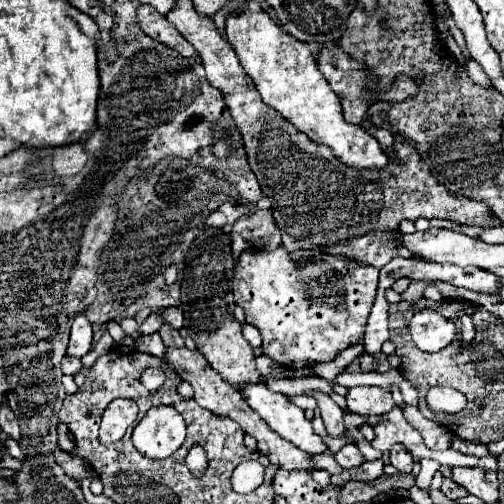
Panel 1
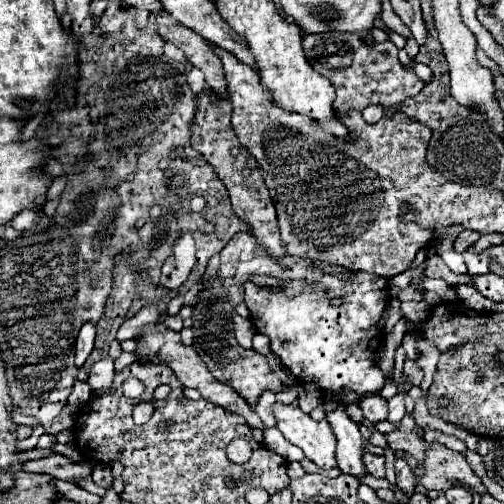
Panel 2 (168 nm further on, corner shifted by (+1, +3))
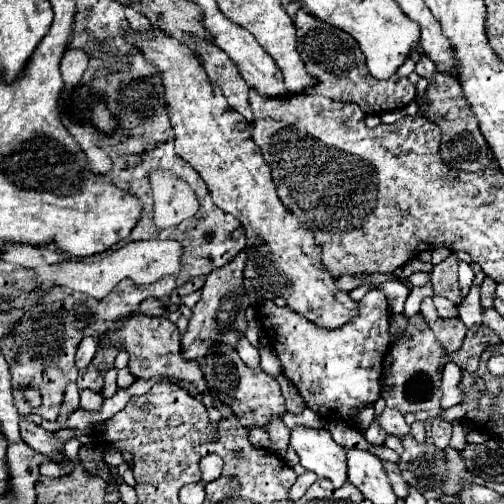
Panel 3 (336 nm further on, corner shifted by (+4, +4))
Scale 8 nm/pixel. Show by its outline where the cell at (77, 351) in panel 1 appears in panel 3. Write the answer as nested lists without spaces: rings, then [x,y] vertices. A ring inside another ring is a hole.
[[[86,336],[80,342],[75,356],[75,364],[78,369],[83,369],[92,362],[94,354],[96,354],[98,343],[91,336]]]

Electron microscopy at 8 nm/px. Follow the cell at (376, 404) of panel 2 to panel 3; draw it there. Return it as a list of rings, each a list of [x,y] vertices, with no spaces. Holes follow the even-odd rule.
[[[386,408],[384,414],[380,416],[380,426],[388,432],[388,434],[394,434],[398,438],[404,438],[410,434],[410,426],[406,424],[404,420],[404,414],[394,410],[394,408]]]

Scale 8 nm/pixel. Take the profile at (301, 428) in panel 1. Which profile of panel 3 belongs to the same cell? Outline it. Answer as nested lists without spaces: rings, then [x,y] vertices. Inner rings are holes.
[[[296,428],[290,436],[290,446],[300,456],[300,464],[314,472],[318,478],[326,478],[334,488],[340,488],[346,480],[346,450],[338,446],[328,430]]]

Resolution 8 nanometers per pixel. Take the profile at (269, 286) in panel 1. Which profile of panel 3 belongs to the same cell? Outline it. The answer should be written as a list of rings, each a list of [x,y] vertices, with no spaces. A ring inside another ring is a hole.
[[[378,288],[370,290],[364,300],[360,300],[360,316],[336,332],[324,332],[324,328],[308,324],[308,320],[290,308],[280,308],[270,300],[258,308],[258,314],[266,334],[274,340],[272,348],[280,358],[282,372],[300,390],[306,406],[318,416],[334,412],[340,414],[338,420],[348,420],[380,398],[382,360],[390,348],[392,336],[388,302]]]

